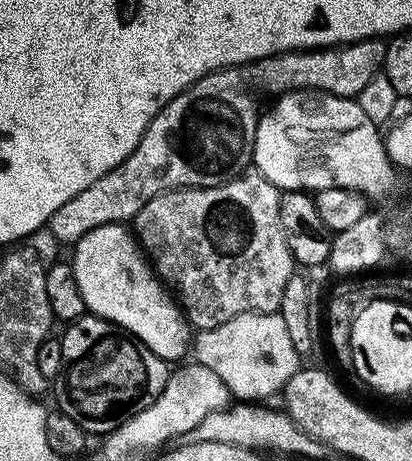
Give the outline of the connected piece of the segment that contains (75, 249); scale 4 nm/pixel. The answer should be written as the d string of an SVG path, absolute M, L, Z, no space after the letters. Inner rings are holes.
M111 223L98 225L86 233L86 237L79 239L71 248L70 262L74 269L74 281L78 281L78 289L82 292L82 301L91 314L102 317L111 323L117 323L123 331L141 339L152 352L172 365L183 360L184 354L191 352L194 347L194 331L179 303L170 294L167 287L160 281L160 276L152 270L151 262L144 254L135 234L125 224Z

